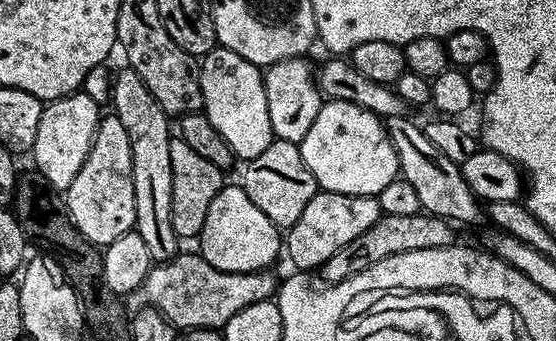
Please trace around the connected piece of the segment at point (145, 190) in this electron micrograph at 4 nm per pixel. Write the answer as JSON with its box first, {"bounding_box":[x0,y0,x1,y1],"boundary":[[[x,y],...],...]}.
{"bounding_box":[109,68,181,263],"boundary":[[[123,68],[119,75],[114,75],[109,106],[115,109],[112,110],[114,118],[121,120],[125,132],[129,132],[133,148],[133,196],[137,204],[134,233],[145,240],[145,248],[149,248],[156,263],[168,262],[181,250],[181,239],[173,232],[171,215],[173,168],[169,164],[169,144],[173,130],[167,127],[169,115],[153,100],[153,92],[145,88],[145,80],[130,68]]]}

